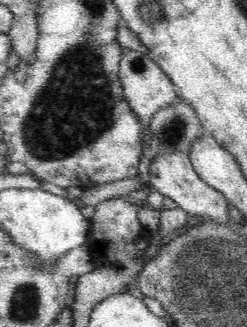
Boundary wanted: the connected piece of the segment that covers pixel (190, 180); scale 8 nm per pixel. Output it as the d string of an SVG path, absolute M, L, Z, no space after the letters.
M175 151L169 155L157 155L151 161L149 169L149 185L157 188L157 192L175 201L177 206L191 215L203 216L206 221L230 224L229 203L219 191L206 185L195 171L190 157L182 151Z

